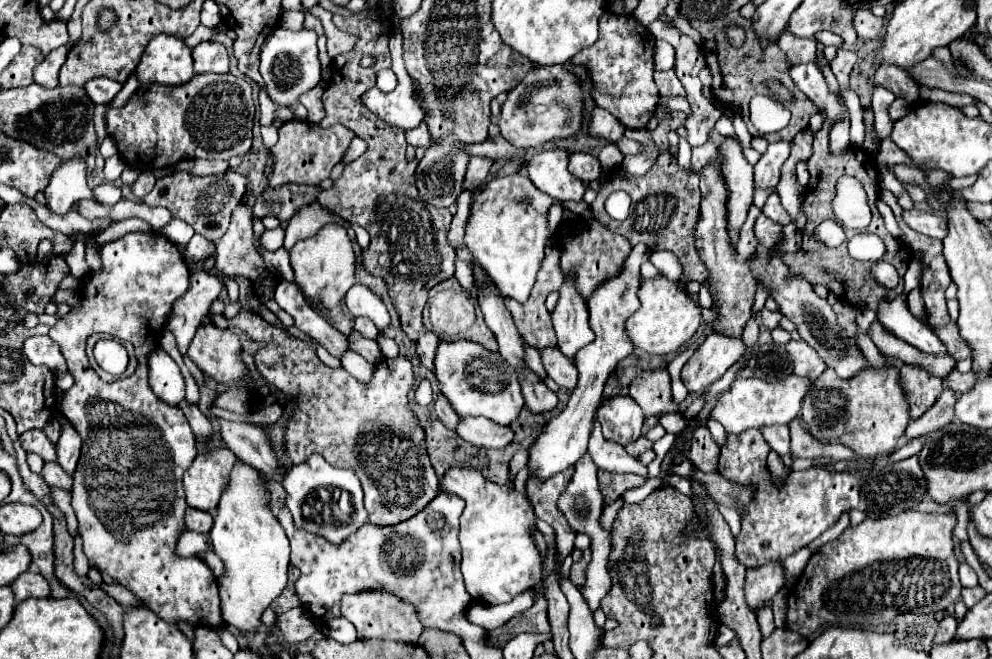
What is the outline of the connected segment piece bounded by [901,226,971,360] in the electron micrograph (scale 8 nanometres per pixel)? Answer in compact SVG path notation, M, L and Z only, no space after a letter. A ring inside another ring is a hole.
M901 226L905 230L905 238L907 238L907 244L911 248L921 248L923 250L923 276L921 276L921 292L923 292L923 298L925 298L925 308L927 308L927 314L929 314L929 322L935 330L935 334L943 340L943 344L947 344L947 350L951 352L951 356L955 356L957 360L963 360L967 356L971 356L971 348L967 348L967 344L963 344L963 338L959 336L959 326L957 322L953 322L949 318L947 309L947 300L945 298L945 291L952 282L948 266L943 260L943 254L941 254L941 240L937 238L929 238L929 236L923 236L923 234L917 234L913 232L911 228L907 226Z

